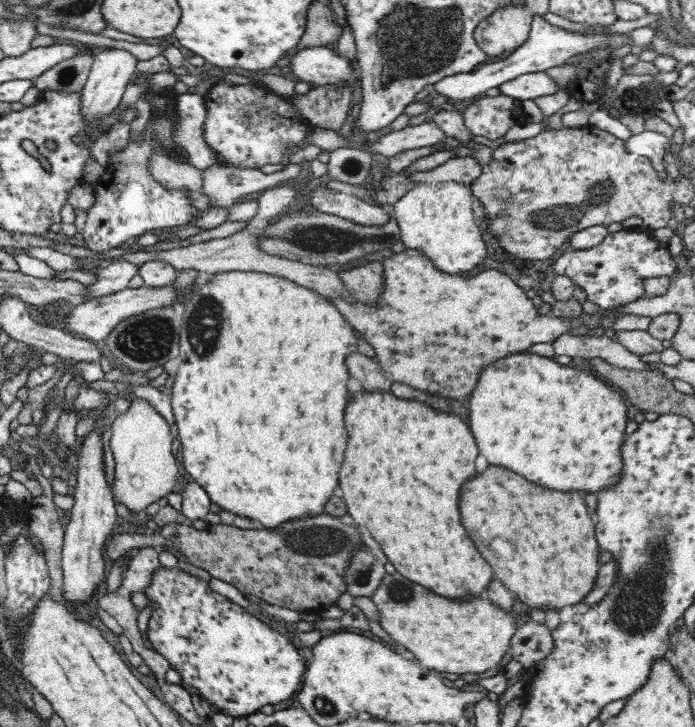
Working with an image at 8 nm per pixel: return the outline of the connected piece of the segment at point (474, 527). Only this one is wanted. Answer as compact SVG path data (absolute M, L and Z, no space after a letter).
M488 468L474 480L468 480L460 494L462 524L472 536L476 548L500 576L504 586L524 604L536 610L560 610L564 606L583 602L593 592L598 576L598 548L594 524L586 510L584 495L574 492L554 492L524 480L506 468Z

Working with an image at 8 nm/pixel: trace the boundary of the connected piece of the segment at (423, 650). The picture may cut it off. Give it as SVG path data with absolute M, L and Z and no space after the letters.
M398 571L384 572L382 582L372 596L378 608L378 623L395 644L402 644L425 669L450 674L482 674L492 670L508 653L508 644L518 626L504 609L490 601L474 597L469 601L452 601L410 582Z

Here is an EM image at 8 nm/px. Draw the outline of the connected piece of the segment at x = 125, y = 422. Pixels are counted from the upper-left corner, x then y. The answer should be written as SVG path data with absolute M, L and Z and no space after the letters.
M132 393L125 399L130 402L128 409L124 413L118 414L109 428L112 430L109 441L110 450L116 462L114 484L111 489L115 502L124 504L133 514L172 492L172 488L176 486L176 478L178 478L178 464L172 455L172 440L174 440L175 430L171 428L166 418L158 413L148 400Z

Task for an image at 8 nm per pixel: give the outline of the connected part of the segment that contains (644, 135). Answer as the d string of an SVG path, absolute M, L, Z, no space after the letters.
M643 131L636 135L631 135L624 141L628 152L635 155L648 157L652 161L652 167L656 171L658 179L666 182L668 179L666 168L663 164L664 144L669 139L661 133L654 131Z

